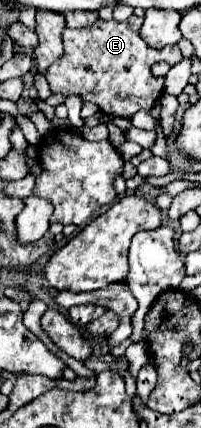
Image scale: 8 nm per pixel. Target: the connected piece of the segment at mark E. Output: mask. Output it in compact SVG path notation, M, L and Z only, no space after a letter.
M131 16L127 22L103 22L97 20L89 28L65 30L63 44L65 54L49 66L45 74L53 94L79 94L85 102L95 102L109 116L131 118L139 110L149 110L163 92L163 78L151 76L155 62L167 60L169 64L181 62L179 46L165 46L161 50L151 48L139 34L141 18Z

